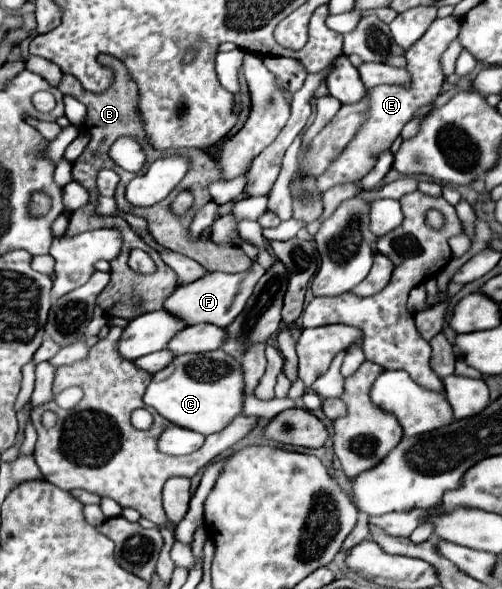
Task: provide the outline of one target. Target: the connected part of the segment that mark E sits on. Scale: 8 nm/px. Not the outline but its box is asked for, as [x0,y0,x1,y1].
[317,17,461,191]

